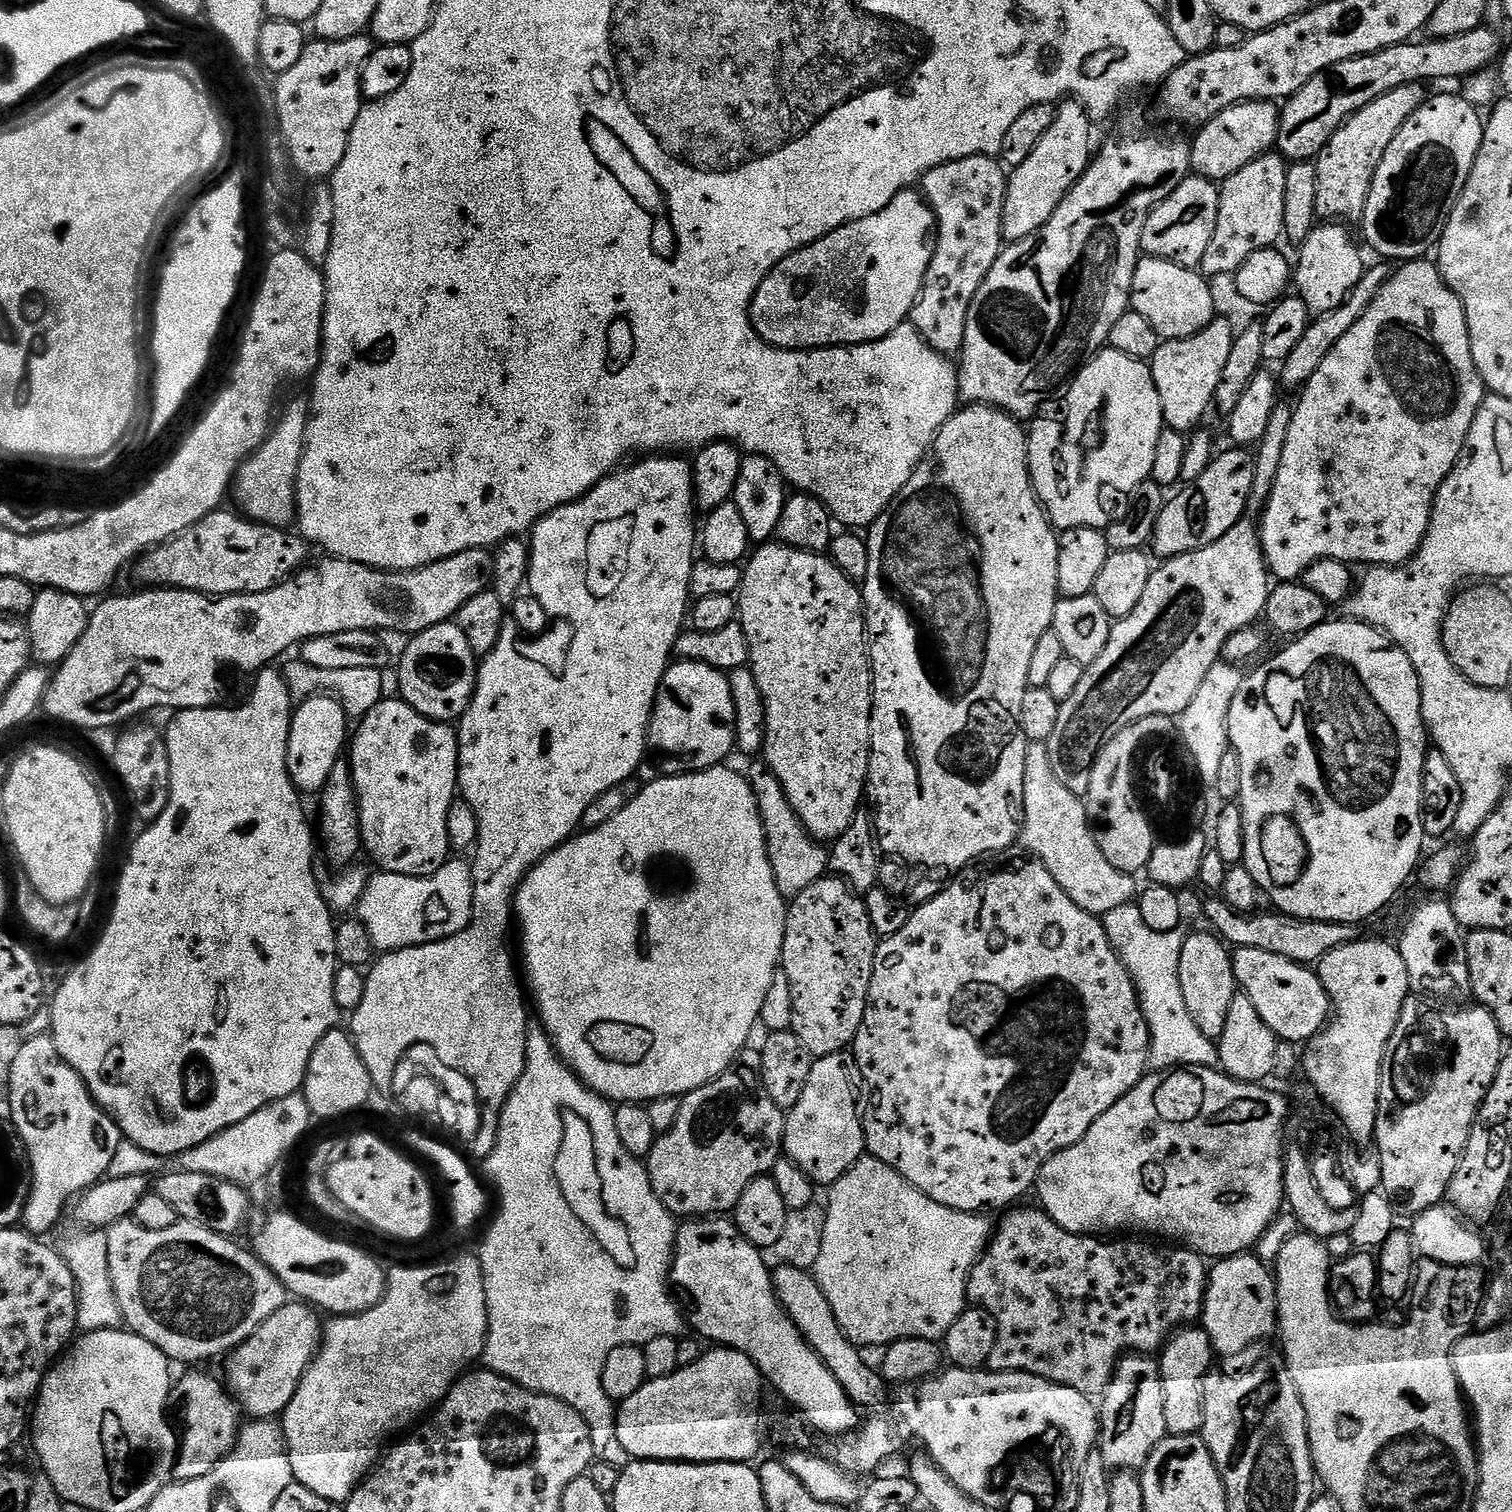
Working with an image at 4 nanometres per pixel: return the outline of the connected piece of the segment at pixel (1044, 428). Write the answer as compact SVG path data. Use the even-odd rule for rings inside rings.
M1101 350L1072 377L1063 396L1064 409L1060 416L1037 415L1027 429L1028 473L1032 476L1036 497L1043 504L1053 528L1104 530L1110 523L1108 512L1100 501L1104 491L1109 488L1112 492L1131 494L1152 475L1158 438L1166 427L1158 386L1154 386L1152 369L1145 361L1135 360L1121 352Z

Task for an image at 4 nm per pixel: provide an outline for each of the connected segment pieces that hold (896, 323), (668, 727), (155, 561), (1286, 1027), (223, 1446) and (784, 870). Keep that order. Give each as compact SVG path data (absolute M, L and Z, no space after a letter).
M905 190L900 192L878 214L870 214L861 220L855 220L849 224L844 224L838 230L818 238L812 244L804 248L799 248L794 254L790 254L785 260L780 260L776 264L775 270L765 278L762 286L752 299L752 325L759 336L768 344L773 344L775 348L786 348L789 350L823 350L826 348L842 348L846 344L865 344L881 340L893 335L896 329L901 327L911 317L912 308L916 305L916 300L920 297L920 292L924 289L924 279L926 270L932 261L932 250L934 247L934 233L936 230L936 215L932 213L932 208L923 195L916 190Z
M689 660L673 663L660 683L656 705L652 707L652 720L648 724L648 742L665 756L663 771L668 774L705 772L708 768L723 765L728 755L733 755L736 742L734 698L730 694L730 682L719 668Z
M217 510L202 518L166 544L160 544L144 553L135 561L136 576L144 586L185 588L188 592L202 592L206 596L237 596L243 592L265 592L283 584L289 576L305 567L309 559L309 545L303 536L292 530L271 528L268 524L257 524L235 511Z
M1236 948L1232 952L1232 965L1239 991L1254 1002L1258 1014L1262 1014L1262 1022L1266 1022L1281 1041L1289 1040L1304 1046L1324 1031L1330 1020L1328 995L1319 975L1311 967L1257 948Z
M192 1370L189 1376L184 1376L175 1381L174 1388L178 1393L180 1392L180 1400L184 1403L184 1432L182 1428L182 1435L178 1440L178 1451L176 1453L176 1471L174 1473L175 1479L177 1481L183 1482L186 1480L193 1480L194 1478L202 1478L206 1474L210 1474L210 1470L214 1470L214 1466L218 1466L218 1462L222 1462L222 1458L226 1458L229 1454L232 1453L232 1447L236 1445L236 1438L240 1434L240 1430L242 1427L242 1419L240 1420L240 1416L242 1417L242 1409L239 1404L236 1402L235 1396L232 1395L231 1392L228 1391L225 1381L223 1379L215 1380L214 1377L211 1376L208 1372L196 1372L200 1370Z
M752 762L746 769L752 793L762 818L766 850L770 858L770 870L774 870L774 882L785 898L802 894L806 886L814 886L814 882L823 880L828 872L829 849L819 840L815 840L802 826L798 814L794 814L794 806L786 798L782 790L782 782L769 770L763 762Z

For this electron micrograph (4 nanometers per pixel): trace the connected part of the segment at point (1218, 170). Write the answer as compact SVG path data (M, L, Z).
M1247 100L1244 104L1235 104L1222 110L1210 122L1206 122L1197 132L1196 137L1191 137L1192 146L1192 172L1197 176L1205 176L1213 182L1223 182L1230 179L1242 166L1250 166L1259 156L1267 156L1276 148L1276 135L1280 129L1281 109L1275 103L1266 100Z

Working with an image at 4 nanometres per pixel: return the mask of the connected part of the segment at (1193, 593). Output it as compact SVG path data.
M1245 518L1238 521L1230 531L1228 531L1226 534L1222 534L1222 538L1218 538L1218 542L1214 542L1205 548L1194 550L1190 554L1182 554L1181 556L1175 556L1175 558L1172 560L1163 561L1163 563L1161 563L1159 567L1153 571L1150 582L1146 582L1146 594L1142 594L1142 602L1138 602L1138 606L1134 606L1134 610L1131 612L1131 614L1129 614L1129 616L1117 619L1113 623L1110 638L1108 638L1106 642L1106 650L1102 650L1102 654L1099 655L1095 662L1085 667L1084 677L1078 686L1078 690L1074 690L1074 694L1070 694L1070 698L1064 704L1060 705L1057 725L1054 726L1054 733L1050 734L1050 738L1048 741L1046 741L1046 755L1048 755L1050 758L1050 766L1054 766L1054 774L1058 774L1058 780L1062 783L1062 786L1065 786L1066 790L1070 790L1071 793L1075 794L1075 796L1079 796L1081 798L1087 797L1090 786L1090 774L1093 773L1093 764L1097 760L1097 754L1109 744L1110 739L1116 738L1118 734L1122 732L1122 730L1126 730L1126 726L1136 724L1138 721L1144 720L1148 716L1166 716L1169 718L1176 718L1179 717L1181 713L1184 713L1186 708L1190 706L1190 702L1193 701L1195 694L1197 694L1199 686L1201 686L1202 682L1205 681L1206 674L1209 673L1210 668L1221 659L1224 647L1226 646L1226 642L1229 640L1229 638L1231 638L1238 630L1253 627L1253 625L1257 623L1255 620L1258 618L1261 619L1261 617L1264 616L1264 607L1268 605L1268 594L1270 591L1270 583L1268 584L1268 580L1270 581L1270 573L1268 570L1268 564L1264 560L1264 551L1260 545L1260 529L1257 521L1255 519L1251 520L1251 518Z

